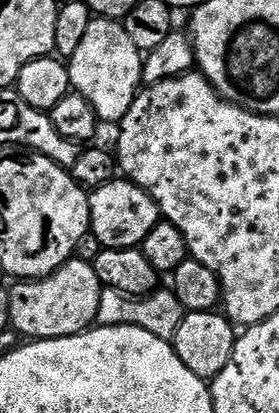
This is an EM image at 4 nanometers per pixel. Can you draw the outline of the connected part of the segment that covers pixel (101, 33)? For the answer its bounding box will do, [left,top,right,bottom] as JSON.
[67,19,143,123]

